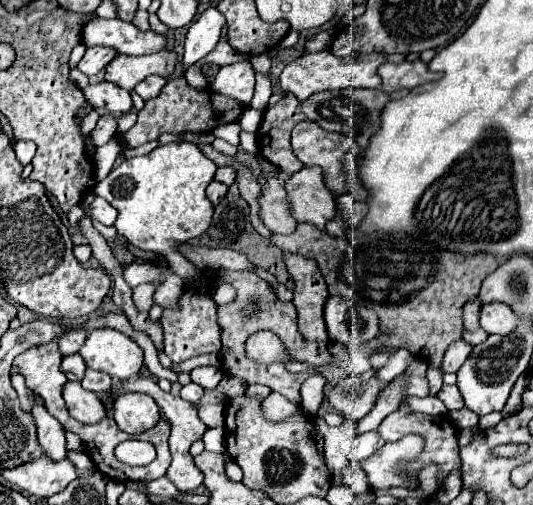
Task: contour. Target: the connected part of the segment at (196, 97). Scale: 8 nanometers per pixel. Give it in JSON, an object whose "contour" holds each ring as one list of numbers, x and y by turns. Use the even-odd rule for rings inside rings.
{"contour":[[178,77,178,79,170,79,158,97,148,99,144,103,142,111,138,113,136,125,132,129,128,129,126,133,118,133,116,139,122,141,122,145,124,145,122,151,126,151,132,147,144,145,148,141,154,141,162,133,182,133,182,131,208,133,208,131,216,129,218,125,236,121,240,113,242,113,242,105,238,105,236,101,230,101,230,97,222,97,222,95,214,93,212,89,196,91,196,89,188,87,184,77]]}

